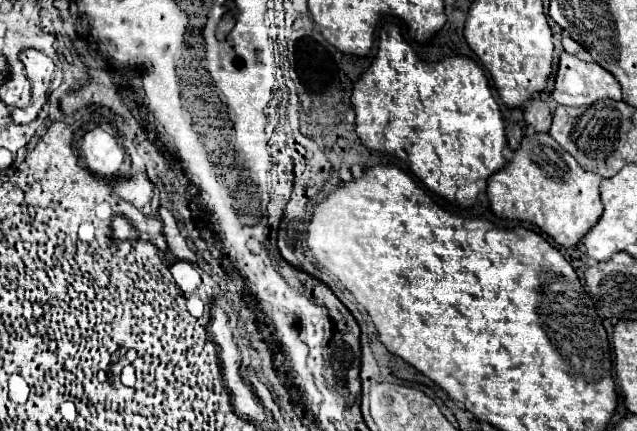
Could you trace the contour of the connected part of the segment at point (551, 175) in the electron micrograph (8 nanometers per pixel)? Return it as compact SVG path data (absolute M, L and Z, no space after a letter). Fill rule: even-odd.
M549 134L525 136L513 160L487 182L491 208L501 220L519 220L537 226L563 248L579 248L581 238L603 214L599 198L601 176L585 172Z

